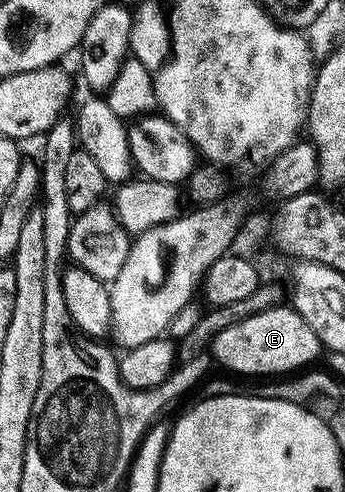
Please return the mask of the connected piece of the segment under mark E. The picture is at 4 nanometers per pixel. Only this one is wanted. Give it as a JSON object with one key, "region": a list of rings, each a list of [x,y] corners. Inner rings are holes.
{"region":[[[292,306],[269,308],[252,314],[228,330],[220,330],[214,336],[212,356],[227,368],[227,373],[242,378],[278,378],[283,374],[294,374],[305,369],[320,353],[320,345],[312,326],[300,318]],[[218,359],[218,360],[217,360]],[[239,372],[239,373],[238,373]]]}

